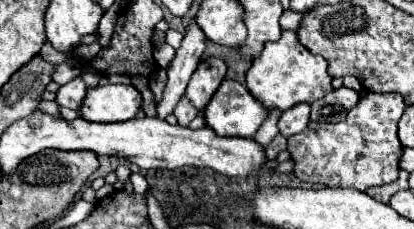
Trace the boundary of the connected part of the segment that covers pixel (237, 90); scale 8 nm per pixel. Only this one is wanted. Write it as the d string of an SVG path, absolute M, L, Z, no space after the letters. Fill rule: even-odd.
M223 80L203 114L207 126L219 136L251 138L269 118L271 108L237 80Z

